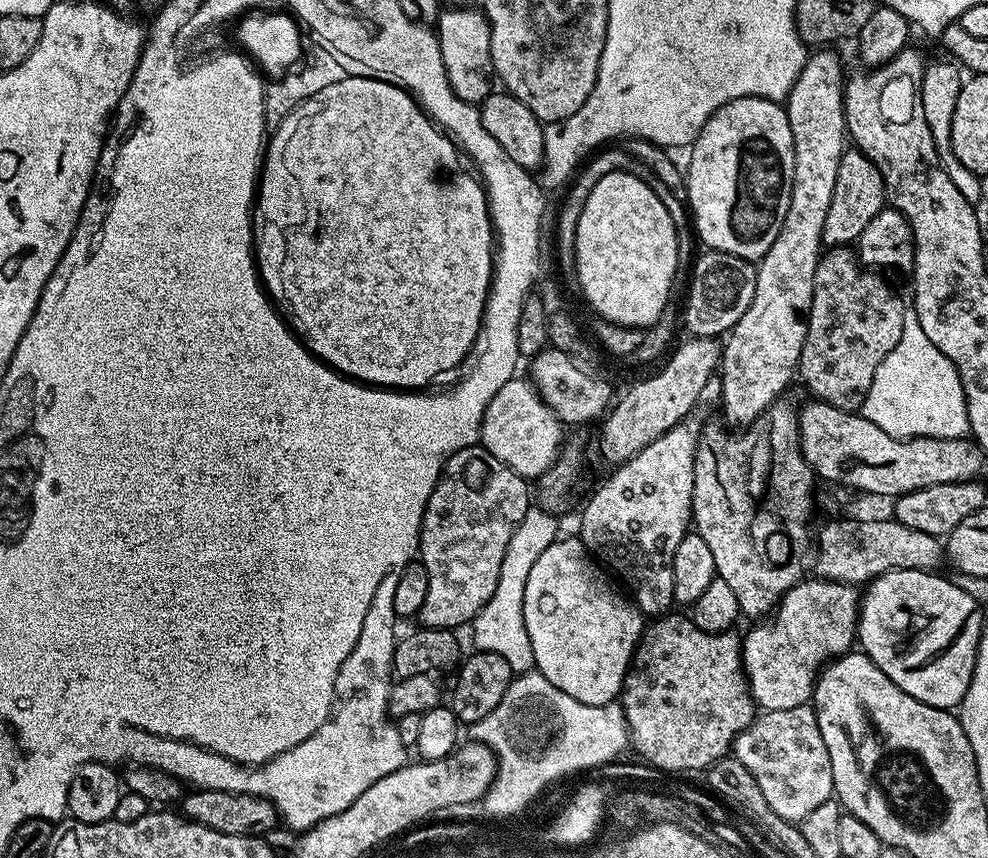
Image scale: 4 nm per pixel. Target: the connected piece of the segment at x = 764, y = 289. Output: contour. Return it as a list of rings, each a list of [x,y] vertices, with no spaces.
[[[816,50],[809,55],[808,60],[802,66],[802,74],[798,74],[794,86],[788,91],[786,111],[788,113],[788,121],[790,122],[790,134],[794,138],[794,178],[792,179],[792,189],[790,190],[790,206],[786,206],[786,218],[782,222],[782,230],[778,230],[778,238],[774,238],[770,250],[766,250],[764,257],[758,261],[756,285],[754,286],[754,302],[750,302],[746,314],[742,314],[742,318],[738,318],[738,322],[734,325],[731,332],[727,333],[726,339],[722,344],[720,366],[718,369],[718,379],[720,381],[720,399],[718,401],[718,408],[721,408],[721,410],[724,411],[724,416],[729,420],[729,422],[727,421],[729,425],[750,425],[760,417],[760,415],[767,412],[772,404],[777,403],[777,401],[783,397],[780,395],[783,394],[784,387],[791,382],[792,376],[794,380],[800,367],[800,355],[802,354],[802,346],[804,345],[806,330],[808,329],[808,311],[810,310],[810,302],[812,301],[812,295],[814,294],[814,274],[816,273],[816,267],[818,266],[818,262],[822,255],[822,245],[824,244],[826,214],[830,210],[830,198],[834,198],[834,182],[838,182],[838,162],[846,150],[846,125],[844,122],[845,83],[846,71],[844,72],[843,62],[832,53],[832,50]]]

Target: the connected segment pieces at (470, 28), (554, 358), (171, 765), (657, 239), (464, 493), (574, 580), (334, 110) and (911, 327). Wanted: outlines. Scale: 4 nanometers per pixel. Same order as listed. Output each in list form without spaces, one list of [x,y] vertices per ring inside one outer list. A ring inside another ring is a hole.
[[[445,7],[438,17],[434,31],[440,44],[442,66],[446,66],[446,78],[450,78],[450,90],[462,98],[462,102],[481,105],[494,91],[494,73],[490,54],[490,26],[483,11],[475,7]]]
[[[549,346],[531,357],[530,364],[532,364],[532,376],[530,375],[532,387],[540,399],[546,402],[546,406],[550,406],[552,413],[560,419],[561,425],[588,424],[596,419],[599,421],[609,411],[614,400],[611,386],[602,377],[591,376],[570,354]]]
[[[400,569],[390,570],[382,582],[378,582],[378,590],[370,602],[370,610],[366,610],[366,618],[362,622],[362,634],[358,634],[358,642],[354,642],[354,650],[350,650],[350,658],[342,662],[336,679],[336,698],[332,715],[328,721],[306,742],[298,742],[290,750],[278,754],[265,764],[255,767],[239,764],[217,752],[206,750],[197,744],[174,738],[162,738],[150,734],[146,730],[138,730],[138,726],[126,726],[126,722],[109,720],[98,726],[98,742],[100,743],[100,763],[120,766],[124,759],[131,765],[142,768],[153,768],[165,772],[179,780],[181,785],[191,786],[196,790],[226,790],[230,794],[250,794],[258,798],[271,800],[279,819],[284,820],[295,830],[313,828],[318,822],[330,818],[334,814],[342,814],[362,790],[374,786],[378,778],[386,778],[386,774],[394,774],[394,770],[403,768],[406,763],[406,745],[398,738],[398,730],[393,717],[388,715],[388,699],[394,683],[394,650],[398,639],[396,623],[398,617],[394,610],[394,589],[398,587]]]
[[[629,172],[606,174],[602,182],[590,190],[586,206],[582,206],[582,218],[578,218],[576,235],[575,283],[580,283],[588,304],[595,315],[627,328],[648,329],[658,322],[663,308],[670,303],[672,283],[676,280],[676,268],[681,267],[680,243],[676,237],[676,223],[670,218],[666,206],[658,202],[658,194],[646,186],[644,180]]]
[[[482,446],[458,450],[445,462],[442,474],[426,502],[424,521],[420,527],[418,559],[421,564],[426,566],[426,575],[430,577],[430,587],[426,590],[426,602],[422,602],[422,610],[418,617],[419,623],[423,627],[459,629],[459,624],[465,623],[464,625],[467,625],[475,620],[476,615],[482,610],[482,606],[486,606],[486,602],[490,602],[490,594],[494,594],[494,586],[498,586],[498,573],[502,571],[502,558],[506,558],[506,546],[510,546],[510,538],[514,538],[514,530],[518,530],[518,522],[522,522],[522,518],[530,507],[528,484],[529,481],[525,477],[519,476],[514,470],[510,470],[510,466],[498,462],[498,458],[494,458],[494,454],[490,454]]]
[[[579,535],[566,536],[556,539],[550,546],[546,546],[545,552],[539,556],[538,562],[534,562],[534,566],[530,569],[530,578],[526,578],[526,594],[524,595],[526,634],[530,634],[530,646],[534,650],[535,671],[542,673],[554,686],[565,691],[570,697],[576,698],[578,702],[588,703],[590,706],[602,706],[615,701],[620,695],[620,689],[624,686],[624,675],[628,672],[628,664],[632,661],[633,654],[636,653],[636,643],[639,642],[640,635],[644,633],[646,617],[619,587],[616,589],[608,581],[609,573],[597,563],[588,547],[581,542]]]
[[[345,75],[345,77],[344,77],[344,79],[343,79],[343,81],[341,81],[341,82],[340,82],[340,83],[338,83],[338,84],[335,84],[335,85],[334,85],[334,86],[326,86],[326,87],[325,87],[325,89],[324,89],[324,90],[318,90],[318,94],[314,94],[314,95],[313,95],[313,96],[311,96],[311,97],[310,97],[310,99],[309,99],[309,100],[304,100],[304,101],[302,101],[302,103],[300,103],[300,105],[298,105],[298,106],[297,106],[297,108],[296,108],[296,109],[295,109],[295,110],[294,110],[294,111],[292,111],[292,112],[291,112],[291,114],[289,114],[289,115],[288,115],[288,116],[287,116],[287,118],[285,118],[285,119],[284,119],[284,121],[283,121],[283,122],[282,122],[282,123],[281,123],[281,124],[279,124],[279,126],[278,126],[278,127],[276,127],[276,128],[275,128],[275,129],[274,129],[274,131],[273,131],[273,132],[272,132],[272,133],[271,133],[271,136],[270,136],[270,143],[269,143],[269,144],[268,144],[268,145],[267,145],[267,148],[266,148],[266,155],[265,155],[265,156],[264,156],[264,157],[263,157],[263,160],[262,160],[262,171],[261,171],[261,172],[260,172],[260,173],[259,173],[259,176],[258,176],[258,191],[257,191],[257,193],[256,193],[256,195],[255,195],[255,197],[254,197],[254,207],[253,207],[253,210],[252,210],[252,238],[253,238],[253,241],[254,241],[254,259],[255,259],[255,261],[256,261],[256,263],[257,263],[257,265],[258,265],[258,276],[259,276],[259,279],[260,279],[260,280],[261,280],[261,281],[262,281],[262,284],[263,284],[263,287],[264,287],[264,288],[265,288],[265,289],[266,289],[266,292],[267,292],[267,295],[268,295],[268,296],[269,296],[269,297],[271,297],[271,299],[272,299],[272,300],[273,300],[273,301],[275,301],[275,303],[276,303],[276,304],[277,304],[277,305],[278,305],[278,308],[279,308],[279,311],[280,311],[280,312],[281,312],[281,313],[283,313],[283,315],[284,315],[284,316],[285,316],[285,317],[287,317],[287,319],[288,319],[288,320],[289,320],[289,321],[290,321],[290,324],[291,324],[291,327],[292,327],[292,328],[293,328],[293,329],[294,329],[294,332],[295,332],[295,335],[296,335],[296,336],[297,336],[297,337],[299,337],[299,339],[300,339],[300,340],[301,340],[301,341],[302,341],[302,343],[303,343],[303,345],[304,345],[304,347],[305,347],[305,348],[307,348],[307,349],[308,349],[308,351],[309,351],[309,353],[311,353],[311,355],[313,355],[313,356],[315,356],[315,357],[316,357],[316,359],[318,359],[318,360],[322,360],[322,361],[324,361],[324,363],[325,363],[325,364],[327,364],[327,365],[328,365],[328,367],[330,367],[330,368],[335,368],[335,369],[336,369],[336,371],[337,371],[337,372],[339,372],[339,373],[340,373],[340,375],[342,375],[342,376],[346,376],[346,377],[349,377],[349,378],[352,378],[352,377],[356,377],[356,378],[361,378],[361,379],[364,379],[364,380],[369,380],[369,381],[372,381],[372,382],[374,382],[374,381],[375,381],[375,383],[376,383],[376,384],[377,384],[377,385],[380,385],[380,386],[383,386],[383,387],[385,387],[385,388],[387,388],[387,389],[389,389],[389,390],[424,390],[424,389],[427,389],[427,388],[428,388],[428,387],[429,387],[429,384],[427,384],[427,383],[426,383],[426,381],[425,381],[425,380],[422,380],[422,376],[424,376],[424,372],[428,372],[428,354],[430,354],[430,356],[432,356],[432,358],[434,358],[434,356],[436,356],[436,352],[434,352],[434,348],[442,348],[442,346],[444,346],[444,348],[446,348],[446,346],[448,346],[448,348],[452,348],[452,346],[462,346],[462,344],[464,344],[464,342],[471,342],[471,343],[472,343],[472,344],[474,344],[474,343],[475,343],[475,340],[476,340],[476,336],[477,336],[477,335],[478,335],[478,334],[479,334],[479,332],[480,332],[480,325],[481,325],[481,323],[482,323],[482,317],[483,317],[483,315],[484,315],[484,303],[485,303],[485,302],[487,302],[487,300],[488,300],[488,294],[489,294],[489,291],[490,291],[490,289],[491,289],[491,287],[492,287],[492,274],[493,274],[493,271],[494,271],[494,240],[493,240],[493,236],[494,236],[494,229],[493,229],[493,227],[492,227],[492,214],[491,214],[491,212],[489,212],[489,210],[488,210],[488,197],[487,197],[487,195],[486,195],[486,193],[485,193],[485,190],[484,190],[484,185],[483,185],[483,183],[481,183],[481,181],[480,181],[480,180],[479,180],[479,179],[477,179],[477,177],[476,177],[476,176],[475,176],[475,175],[473,175],[473,173],[472,173],[472,172],[471,172],[471,171],[469,171],[469,172],[470,172],[470,173],[468,173],[468,172],[463,172],[463,170],[462,170],[462,169],[460,169],[460,168],[458,168],[458,166],[457,166],[457,164],[458,164],[458,158],[459,158],[459,159],[460,159],[460,156],[459,156],[459,153],[458,153],[458,148],[457,148],[457,145],[456,145],[456,144],[455,144],[455,143],[453,143],[453,141],[452,141],[452,140],[451,140],[451,139],[449,139],[449,137],[448,137],[448,136],[447,136],[447,135],[445,135],[445,133],[444,133],[444,132],[443,132],[443,131],[441,131],[441,129],[440,129],[440,128],[439,128],[439,127],[437,127],[437,125],[436,125],[436,124],[435,124],[435,123],[433,123],[433,121],[432,121],[432,120],[431,120],[431,119],[430,119],[430,117],[429,117],[429,115],[428,115],[428,113],[427,113],[427,112],[425,112],[425,111],[424,111],[424,109],[423,109],[423,108],[421,108],[421,107],[420,107],[420,105],[419,105],[419,104],[417,104],[417,103],[416,103],[416,101],[415,101],[415,99],[414,99],[414,97],[413,97],[413,95],[412,95],[412,93],[411,93],[411,92],[405,92],[405,91],[404,91],[404,89],[403,89],[403,88],[399,88],[399,87],[398,87],[398,85],[397,85],[397,84],[391,84],[391,83],[390,83],[390,82],[382,82],[382,81],[381,81],[381,80],[375,80],[375,79],[374,79],[374,78],[366,78],[366,77],[365,77],[365,76],[349,76],[349,75]],[[351,232],[352,232],[352,241],[350,241],[350,242],[349,242],[349,244],[340,244],[340,240],[344,240],[344,239],[346,239],[346,238],[347,238],[347,236],[348,236],[348,235],[350,235],[350,234],[351,234]],[[300,288],[308,288],[308,292],[328,292],[328,288],[334,288],[334,290],[338,290],[338,292],[342,292],[342,294],[340,294],[340,296],[338,296],[338,300],[334,300],[334,316],[336,316],[336,320],[342,320],[342,326],[344,326],[344,329],[342,329],[342,328],[316,328],[316,316],[300,316]],[[466,296],[470,296],[470,300],[472,300],[472,302],[470,302],[470,304],[472,304],[472,306],[474,306],[474,308],[472,308],[472,313],[471,313],[471,314],[470,314],[470,316],[469,316],[469,317],[468,317],[468,320],[466,320],[466,318],[464,318],[464,312],[466,312],[466,310],[464,310],[464,308],[460,308],[460,306],[464,306],[464,302],[466,302]],[[452,300],[456,300],[456,304],[460,304],[460,306],[456,306],[456,319],[454,319],[454,320],[452,320],[452,322],[451,322],[451,326],[449,326],[449,327],[448,327],[448,326],[441,326],[441,325],[439,325],[439,324],[437,324],[437,325],[421,325],[421,324],[420,324],[420,322],[438,322],[438,321],[436,321],[436,320],[420,320],[420,314],[418,314],[418,316],[416,316],[416,314],[400,314],[400,312],[404,312],[404,310],[446,310],[446,306],[450,306],[450,302],[452,302]]]
[[[905,311],[904,329],[902,338],[898,338],[898,346],[894,346],[894,350],[890,350],[890,354],[882,358],[882,366],[874,370],[874,382],[870,382],[870,390],[864,399],[862,415],[870,422],[874,422],[878,430],[886,430],[886,434],[899,440],[917,440],[919,436],[935,440],[938,438],[963,440],[969,435],[966,398],[958,370],[950,362],[950,358],[946,358],[946,354],[942,354],[942,350],[938,350],[938,346],[934,346],[930,338],[926,338],[926,333],[922,331],[915,311]]]

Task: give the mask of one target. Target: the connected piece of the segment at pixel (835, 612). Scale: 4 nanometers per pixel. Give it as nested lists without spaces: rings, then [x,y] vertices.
[[[805,578],[795,584],[785,596],[780,597],[780,602],[771,615],[760,622],[765,624],[750,629],[746,634],[743,633],[744,674],[748,677],[748,690],[756,702],[757,709],[764,712],[794,710],[794,706],[802,706],[811,701],[820,669],[836,657],[844,655],[857,643],[856,623],[860,620],[861,599],[861,593],[853,585],[839,584],[833,580]]]

